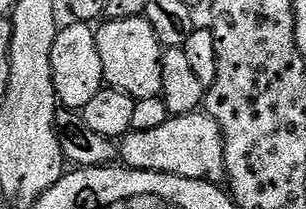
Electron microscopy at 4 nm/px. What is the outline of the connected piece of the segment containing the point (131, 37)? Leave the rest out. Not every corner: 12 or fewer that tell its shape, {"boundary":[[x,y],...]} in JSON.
{"boundary":[[144,17],[96,31],[104,83],[162,94],[163,45]]}

